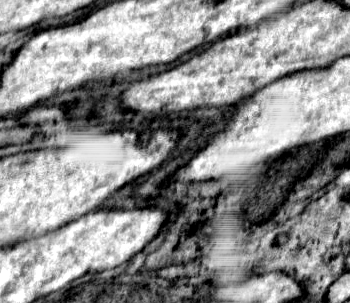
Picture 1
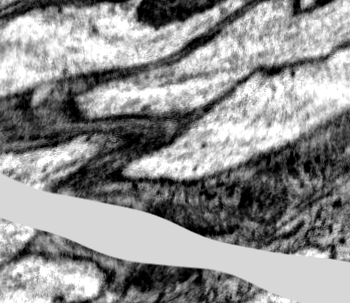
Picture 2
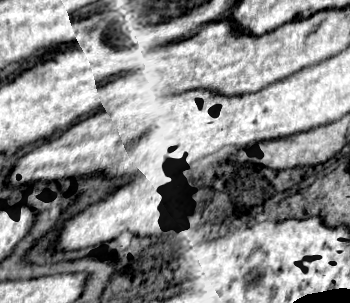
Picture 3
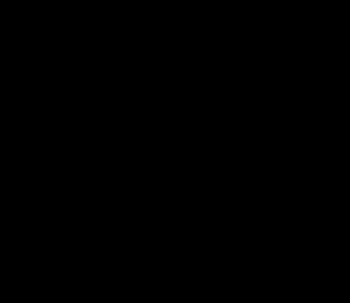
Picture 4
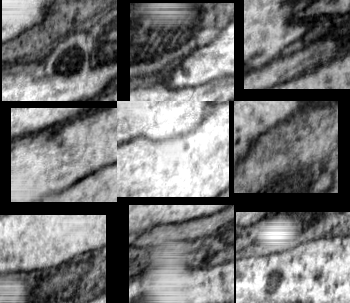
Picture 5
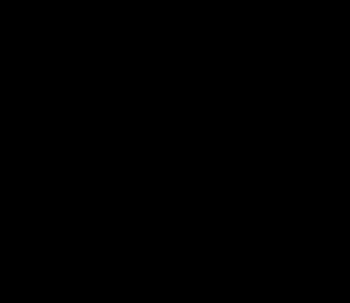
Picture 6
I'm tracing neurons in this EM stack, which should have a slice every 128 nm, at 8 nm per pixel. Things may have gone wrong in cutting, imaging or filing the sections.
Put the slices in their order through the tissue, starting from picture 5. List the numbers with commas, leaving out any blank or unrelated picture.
5, 3, 2, 1

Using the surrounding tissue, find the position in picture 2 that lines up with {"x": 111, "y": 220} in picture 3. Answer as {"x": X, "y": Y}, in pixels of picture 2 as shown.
{"x": 106, "y": 173}

